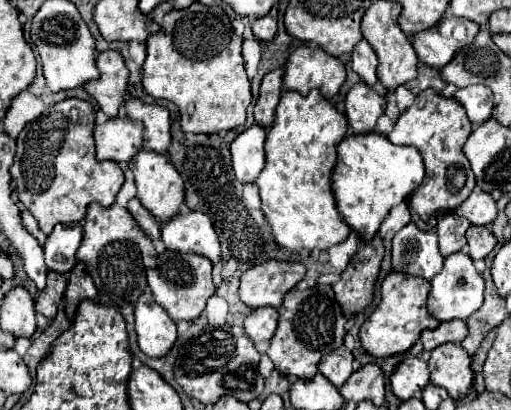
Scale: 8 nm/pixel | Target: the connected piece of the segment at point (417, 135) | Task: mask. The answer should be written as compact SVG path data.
M433 89L421 91L413 105L401 113L395 129L389 133L389 141L395 145L411 145L419 149L425 161L425 179L409 199L413 221L429 231L433 227L435 211L447 211L459 207L475 187L475 175L463 155L463 143L471 133L471 123L463 111L463 105L453 97L443 97Z

